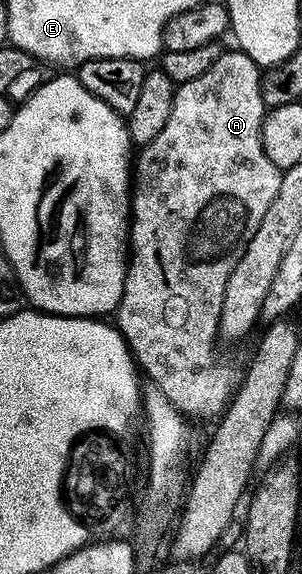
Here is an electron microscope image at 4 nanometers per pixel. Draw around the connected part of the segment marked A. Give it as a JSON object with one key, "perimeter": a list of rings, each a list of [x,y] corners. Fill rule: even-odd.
{"perimeter":[[[240,50],[223,51],[212,66],[205,70],[200,77],[177,85],[174,89],[174,101],[172,102],[172,114],[168,118],[164,130],[152,138],[152,142],[141,145],[139,154],[136,156],[136,163],[132,168],[132,215],[130,217],[130,246],[128,249],[128,263],[126,266],[126,277],[124,278],[124,294],[120,298],[116,309],[116,327],[126,340],[130,353],[134,356],[137,367],[144,373],[145,379],[151,384],[155,384],[168,398],[168,402],[182,413],[183,417],[195,416],[198,420],[210,420],[221,417],[226,407],[230,404],[230,399],[234,397],[234,389],[239,383],[240,376],[233,372],[226,364],[214,364],[214,359],[218,356],[218,344],[220,337],[218,323],[220,322],[221,307],[224,303],[225,286],[228,278],[233,272],[233,268],[240,262],[241,255],[244,254],[248,242],[256,233],[256,228],[263,221],[264,214],[271,206],[272,200],[276,198],[277,191],[280,190],[283,169],[272,166],[268,154],[264,154],[262,145],[262,123],[267,114],[267,106],[262,97],[262,72],[248,54]]]}

